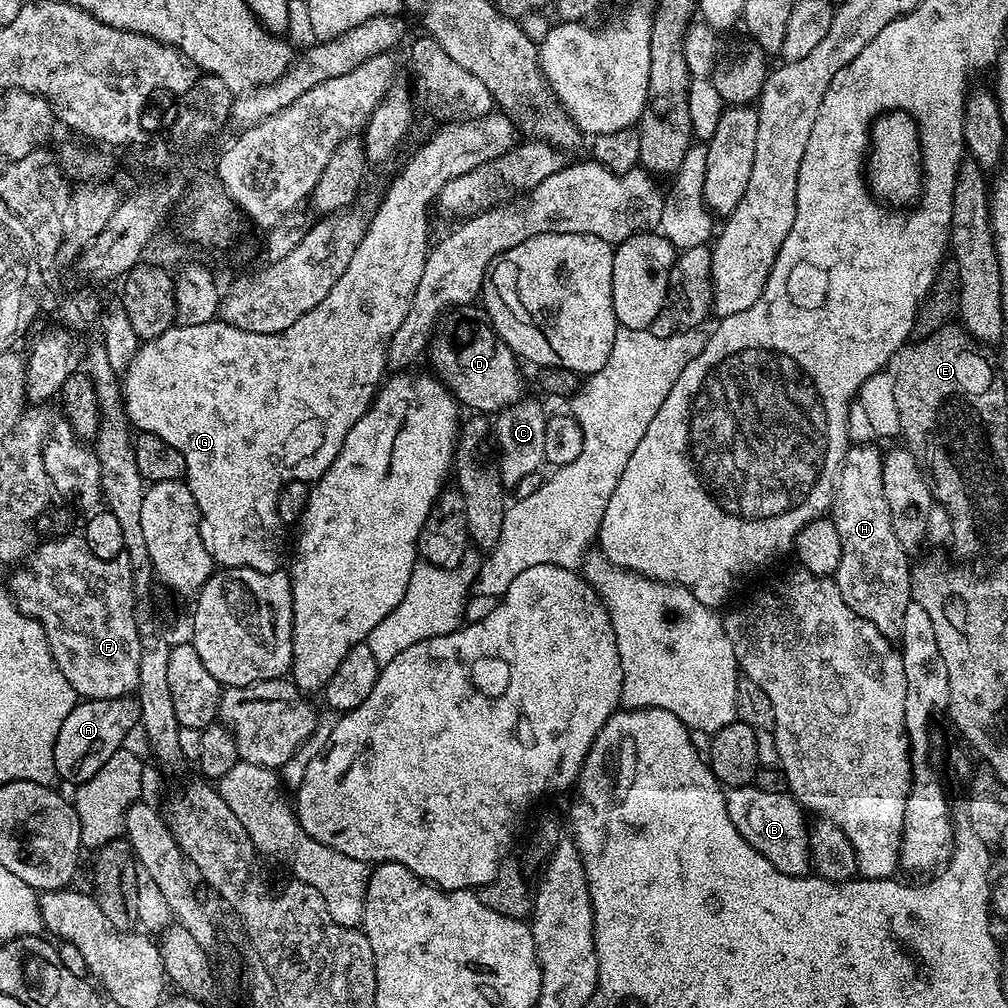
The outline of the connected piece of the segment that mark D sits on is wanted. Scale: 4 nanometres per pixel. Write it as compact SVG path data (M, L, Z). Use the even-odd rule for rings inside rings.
M460 320L452 337L437 346L434 372L465 409L472 408L468 410L476 414L495 414L525 395L524 376L519 366L516 353L502 342L491 326L484 322L472 325L468 320Z

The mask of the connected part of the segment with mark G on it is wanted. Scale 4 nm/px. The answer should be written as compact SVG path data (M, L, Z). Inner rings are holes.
M493 110L486 116L479 116L476 120L466 120L460 123L448 122L445 123L443 127L444 129L442 129L441 132L434 133L433 136L405 162L404 169L389 182L388 189L385 190L384 197L381 198L380 205L376 208L376 213L370 216L368 220L368 228L364 231L362 242L358 242L358 250L354 250L354 258L350 258L350 266L346 266L346 271L342 273L342 278L338 278L338 282L334 282L334 290L330 290L330 294L326 294L326 298L322 298L322 302L318 302L318 306L314 306L314 310L306 310L306 314L302 314L302 318L298 318L298 322L294 322L294 326L286 326L286 330L282 330L278 334L254 334L250 330L238 330L234 326L225 324L224 321L219 318L210 320L202 325L176 324L165 330L164 333L158 334L154 339L143 341L143 343L139 345L128 368L123 371L123 408L127 413L128 423L133 429L141 432L158 434L158 438L162 438L162 442L170 442L170 446L174 446L174 450L178 450L178 454L182 454L182 458L186 458L186 470L188 471L186 483L190 494L194 494L194 502L200 511L200 533L202 534L202 542L206 546L208 553L211 554L213 561L215 561L220 568L253 568L254 570L262 570L263 572L275 572L281 567L280 551L284 548L284 532L286 532L286 528L285 525L280 523L280 519L278 518L278 494L285 486L291 484L293 480L303 480L305 482L315 482L319 480L320 475L332 465L334 458L338 458L338 454L342 450L342 442L346 442L346 434L350 434L354 422L358 422L358 418L362 418L362 414L366 414L366 410L372 404L372 399L374 399L378 389L381 387L382 381L386 376L386 369L388 368L388 343L394 334L394 330L398 330L398 326L402 326L402 318L406 318L406 314L410 310L412 299L418 290L418 282L422 278L422 266L426 266L426 258L428 257L430 247L430 239L428 240L428 203L430 203L431 200L433 203L433 201L439 197L442 186L446 186L446 182L450 182L450 178L458 178L458 174L466 174L486 162L497 160L502 154L506 154L511 148L516 147L518 143L518 129L516 125L513 124L512 119L509 118L505 112L499 110Z

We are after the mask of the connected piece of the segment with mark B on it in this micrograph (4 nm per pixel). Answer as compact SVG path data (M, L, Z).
M749 786L731 789L727 793L727 798L730 822L734 822L738 834L742 834L742 838L746 838L746 842L750 842L750 846L754 846L754 850L758 850L758 854L762 854L762 858L766 858L775 868L782 870L782 874L787 876L809 875L810 869L813 867L812 851L808 845L810 824L809 821L804 821L805 809L801 808L791 795L766 794L766 790Z

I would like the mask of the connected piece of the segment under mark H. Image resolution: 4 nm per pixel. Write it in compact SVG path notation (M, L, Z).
M864 444L861 448L852 446L835 473L830 519L838 530L838 538L842 538L842 558L834 579L846 606L850 606L854 614L866 618L866 622L874 625L883 636L896 638L902 630L906 606L912 603L912 568L908 564L909 553L894 534L890 522L890 506L886 506L886 494L882 490L883 461L881 449L872 444Z

